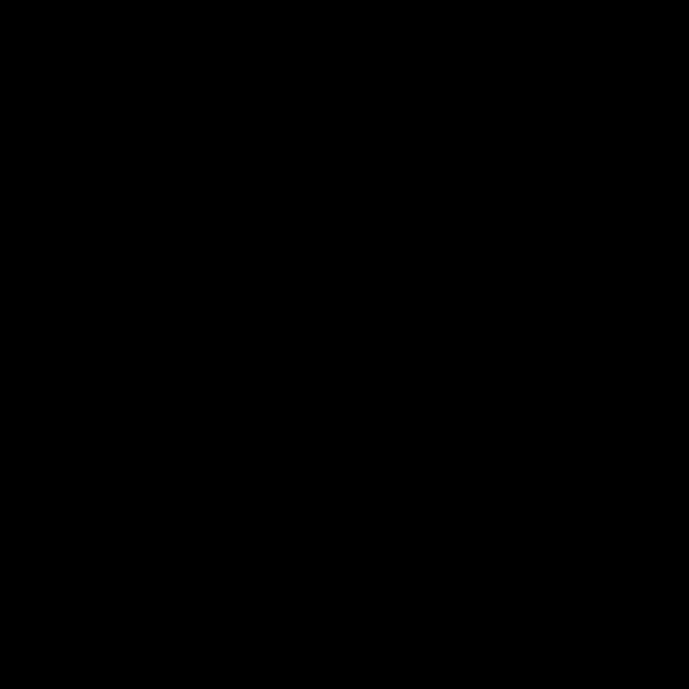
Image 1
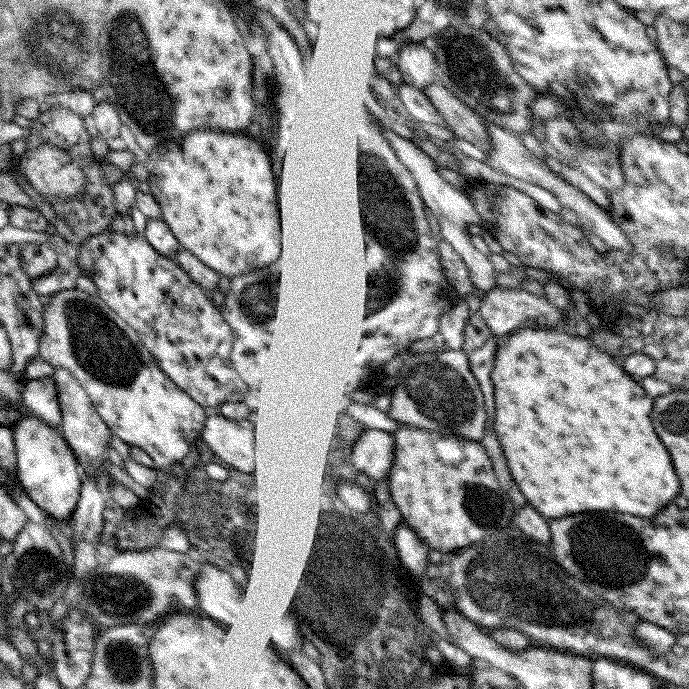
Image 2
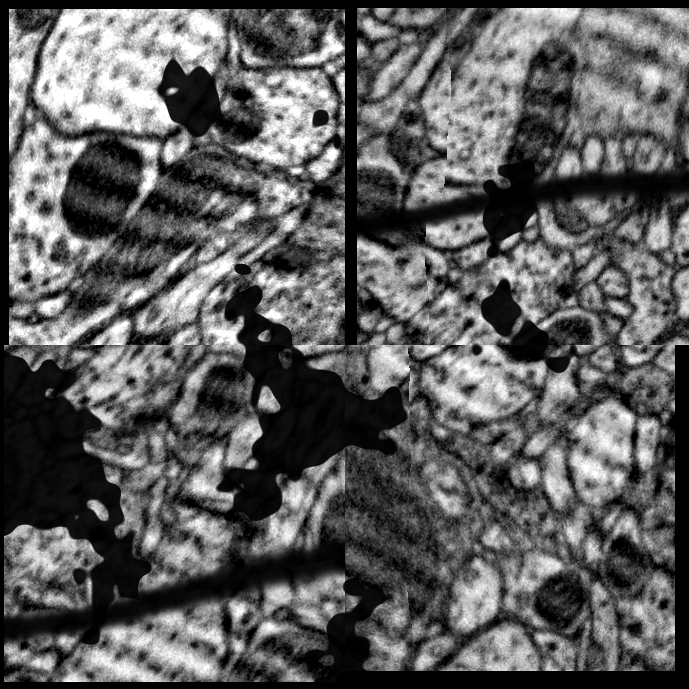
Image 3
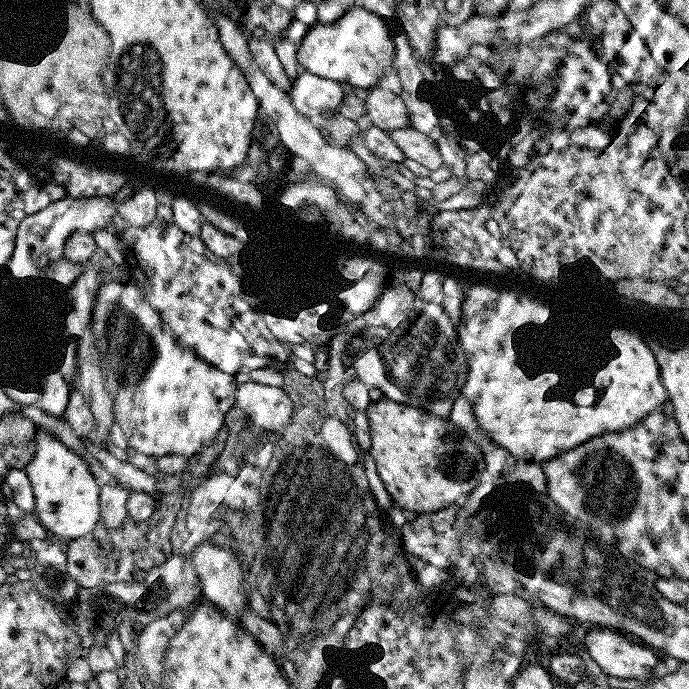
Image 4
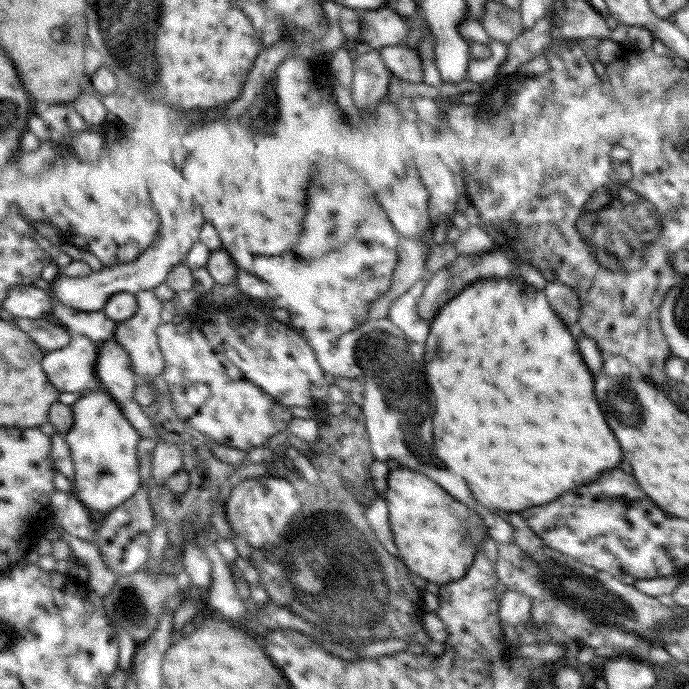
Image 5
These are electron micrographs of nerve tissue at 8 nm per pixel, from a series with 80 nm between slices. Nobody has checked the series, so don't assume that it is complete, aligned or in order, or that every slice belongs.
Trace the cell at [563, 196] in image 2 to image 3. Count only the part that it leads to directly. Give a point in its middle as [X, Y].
[205, 481]

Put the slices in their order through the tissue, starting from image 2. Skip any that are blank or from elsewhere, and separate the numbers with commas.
2, 3, 4, 5

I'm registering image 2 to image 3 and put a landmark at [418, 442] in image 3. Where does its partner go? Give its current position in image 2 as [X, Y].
[207, 474]

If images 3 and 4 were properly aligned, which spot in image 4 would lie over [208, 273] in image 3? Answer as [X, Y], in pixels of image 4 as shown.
[508, 612]

